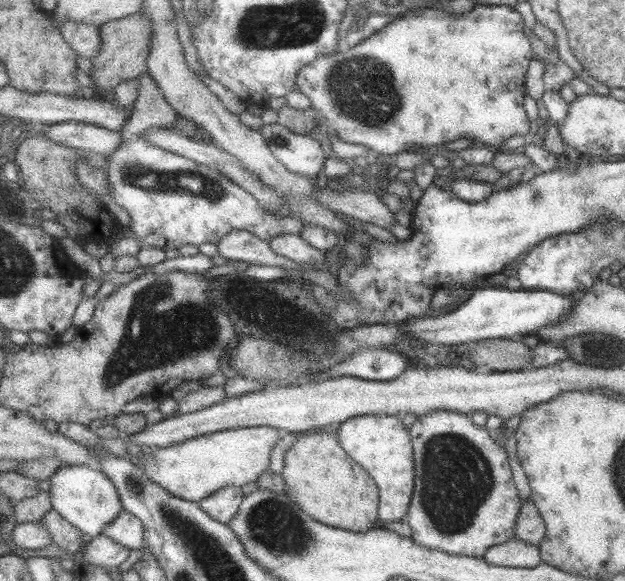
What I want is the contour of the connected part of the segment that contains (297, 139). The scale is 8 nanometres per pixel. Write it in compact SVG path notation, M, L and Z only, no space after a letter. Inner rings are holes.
M265 123L260 130L271 151L290 171L311 179L323 176L325 164L331 157L326 157L321 141L293 133L280 123Z

